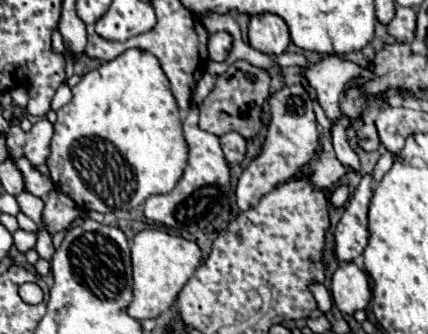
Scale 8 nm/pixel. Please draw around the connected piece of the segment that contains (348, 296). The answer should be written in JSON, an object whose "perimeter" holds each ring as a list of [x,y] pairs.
{"perimeter":[[[354,262],[342,264],[332,276],[332,298],[334,306],[342,314],[354,314],[356,310],[364,310],[370,302],[370,282],[364,270],[360,270]]]}

